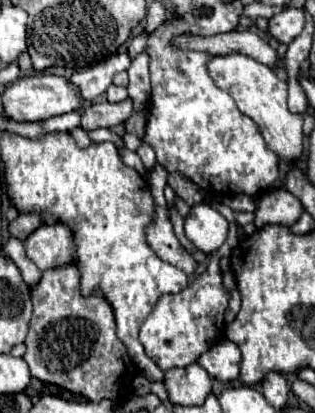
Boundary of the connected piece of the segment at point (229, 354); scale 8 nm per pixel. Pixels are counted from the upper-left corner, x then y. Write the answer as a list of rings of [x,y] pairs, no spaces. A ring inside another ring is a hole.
[[[233,341],[217,343],[213,349],[203,353],[199,359],[199,365],[209,371],[219,381],[235,381],[239,379],[239,367],[241,367],[241,349]]]

